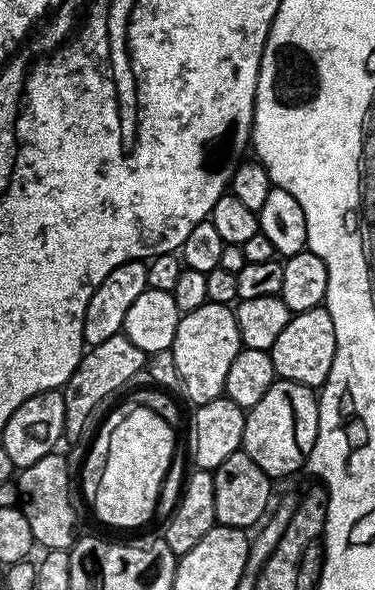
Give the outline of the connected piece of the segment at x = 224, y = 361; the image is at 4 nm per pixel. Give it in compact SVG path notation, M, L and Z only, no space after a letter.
M208 301L201 304L201 308L193 308L193 312L180 317L177 336L173 336L170 350L183 381L182 393L191 401L192 407L224 397L225 376L229 376L229 368L242 349L244 345L241 332L238 331L235 312L231 306Z

